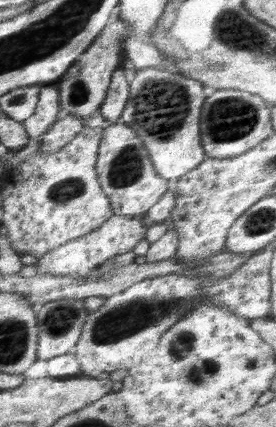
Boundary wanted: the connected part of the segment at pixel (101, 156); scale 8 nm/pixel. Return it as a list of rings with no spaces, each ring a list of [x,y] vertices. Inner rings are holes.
[[[121,122],[107,124],[99,142],[96,160],[97,180],[111,201],[115,216],[142,216],[155,206],[168,191],[169,179],[156,171],[149,159],[143,140],[137,137],[130,126]]]

